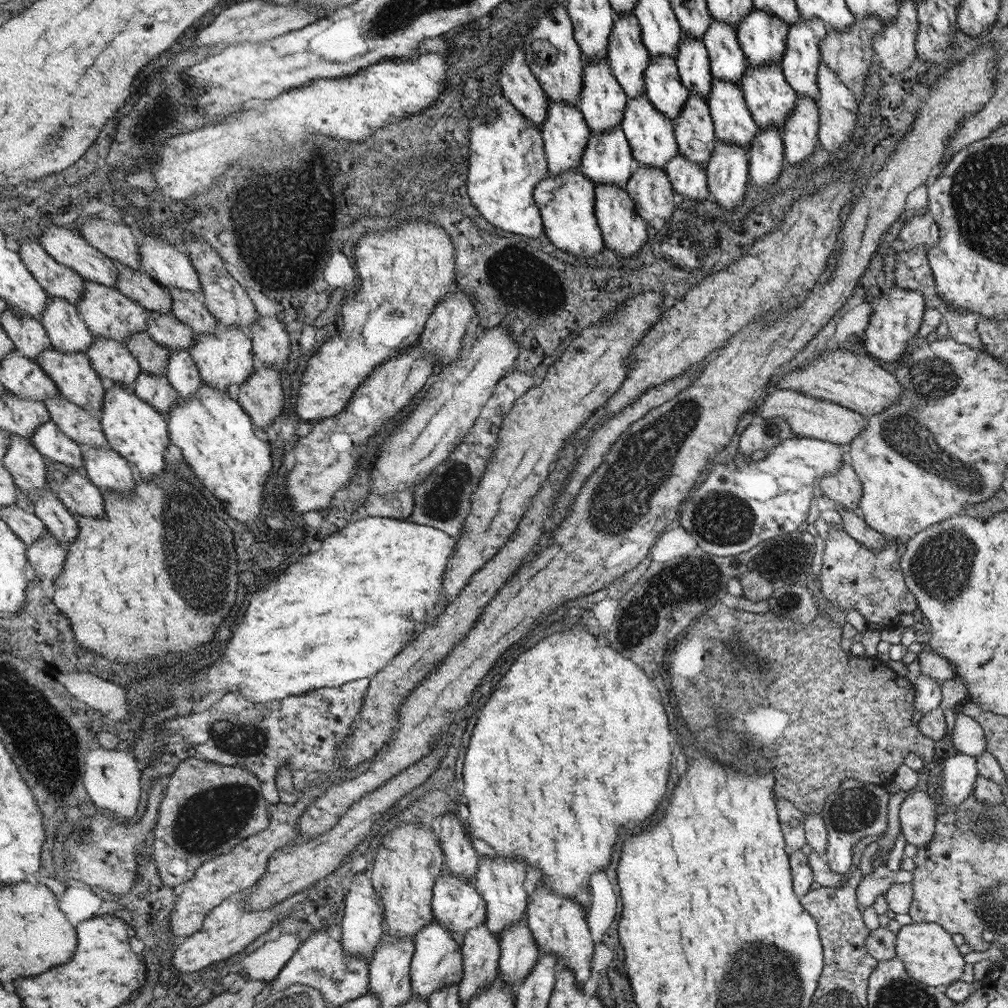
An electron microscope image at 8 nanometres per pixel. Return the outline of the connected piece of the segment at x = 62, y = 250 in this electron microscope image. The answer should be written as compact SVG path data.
M55 224L45 230L41 246L49 256L53 256L55 262L61 262L61 266L77 272L83 280L115 288L119 280L115 262L93 248L81 234L73 234L73 230Z

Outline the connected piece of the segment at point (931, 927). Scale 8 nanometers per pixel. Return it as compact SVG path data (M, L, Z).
M933 922L927 924L907 924L901 926L901 930L897 932L897 942L895 942L895 958L903 962L905 972L923 982L925 986L933 986L933 988L945 988L947 984L953 984L959 980L961 972L963 972L963 954L959 952L957 946L953 946L951 942L951 934Z

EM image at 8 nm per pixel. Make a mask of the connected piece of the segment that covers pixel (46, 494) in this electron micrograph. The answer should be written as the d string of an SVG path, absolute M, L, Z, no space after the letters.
M43 488L39 492L39 500L35 502L35 516L55 536L61 548L67 548L67 544L75 542L79 534L77 520L49 488Z

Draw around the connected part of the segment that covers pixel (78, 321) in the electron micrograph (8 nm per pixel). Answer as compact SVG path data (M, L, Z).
M51 298L39 322L45 328L53 350L85 354L95 342L91 330L79 316L79 310L63 298Z

